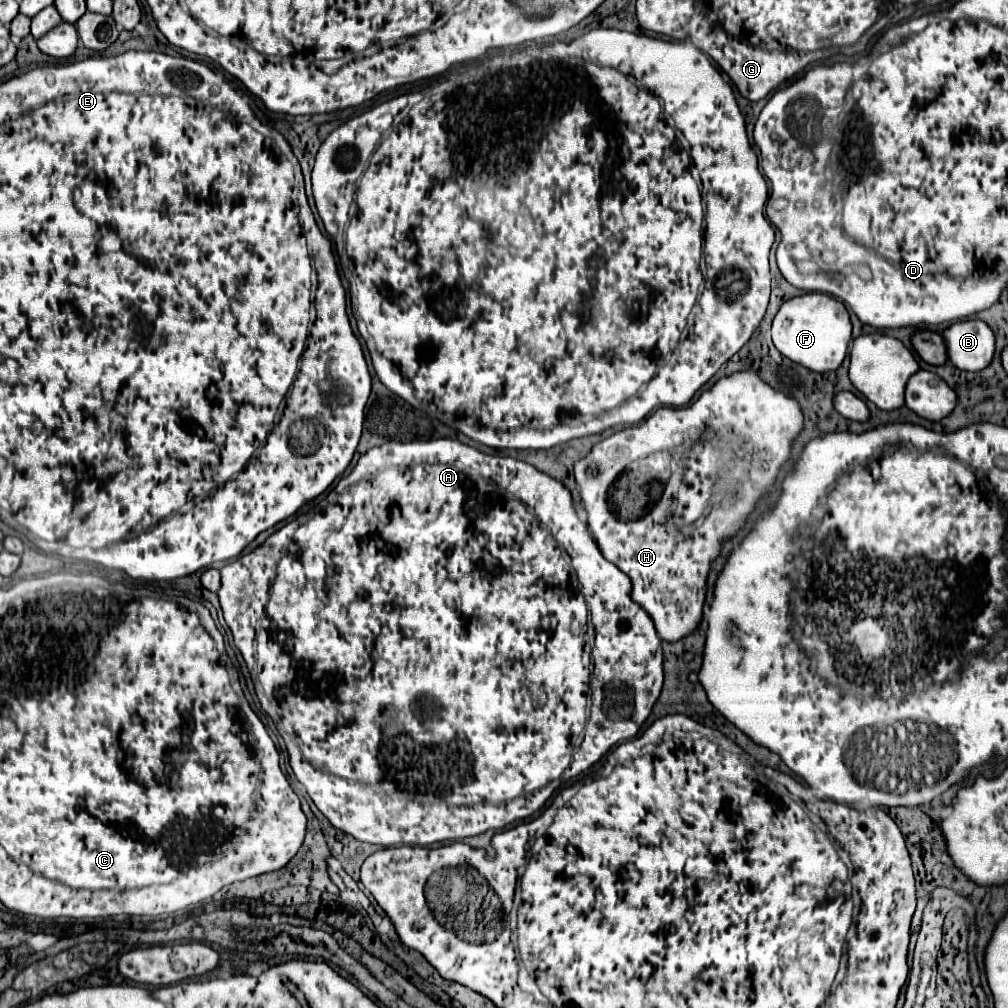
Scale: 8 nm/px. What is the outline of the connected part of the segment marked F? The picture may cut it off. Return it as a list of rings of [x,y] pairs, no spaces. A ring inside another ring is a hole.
[[[805,293],[785,301],[773,319],[773,343],[791,361],[819,373],[835,371],[851,341],[851,321],[845,305],[831,295]]]

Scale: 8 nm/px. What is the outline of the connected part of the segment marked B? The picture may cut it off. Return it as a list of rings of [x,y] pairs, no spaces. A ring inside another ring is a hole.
[[[957,321],[945,333],[949,361],[963,371],[989,367],[995,355],[995,335],[983,321]]]

